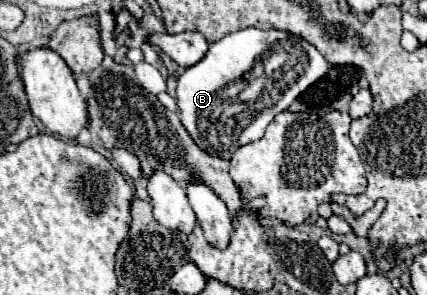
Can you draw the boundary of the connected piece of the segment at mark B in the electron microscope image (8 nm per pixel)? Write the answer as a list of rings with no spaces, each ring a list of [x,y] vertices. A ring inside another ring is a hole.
[[[241,29],[209,45],[207,55],[177,81],[181,123],[209,155],[231,159],[241,147],[265,135],[273,117],[329,71],[327,59],[303,37],[277,29]]]

